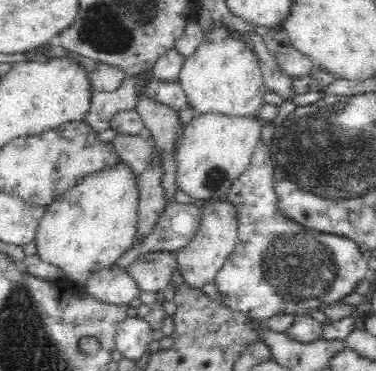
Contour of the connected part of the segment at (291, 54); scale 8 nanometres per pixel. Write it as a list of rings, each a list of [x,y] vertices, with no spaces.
[[[282,27],[265,29],[261,31],[261,35],[269,52],[275,57],[280,71],[292,78],[308,76],[312,72],[315,64],[291,44]]]

